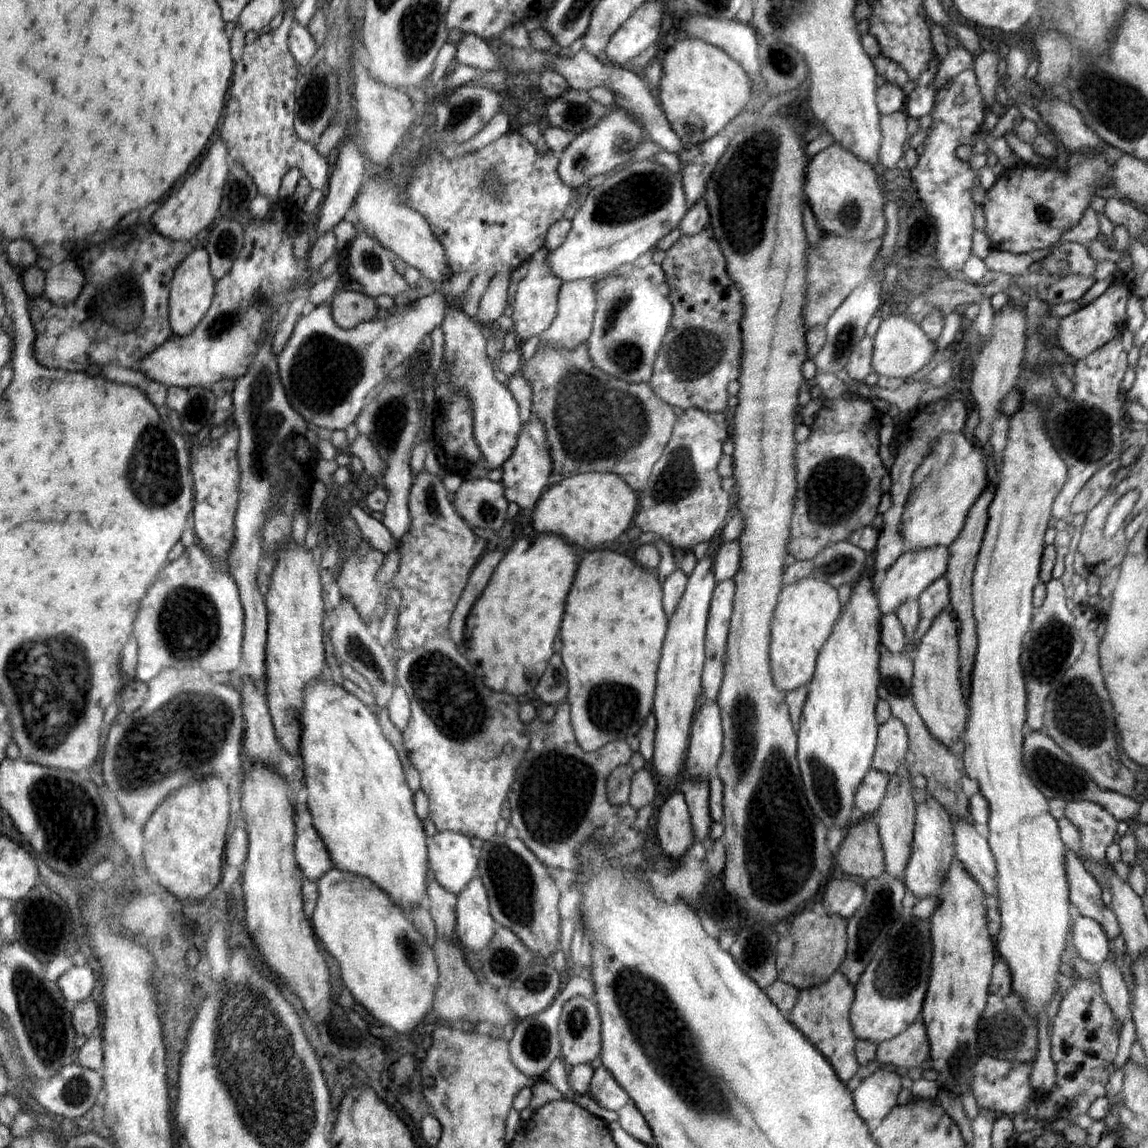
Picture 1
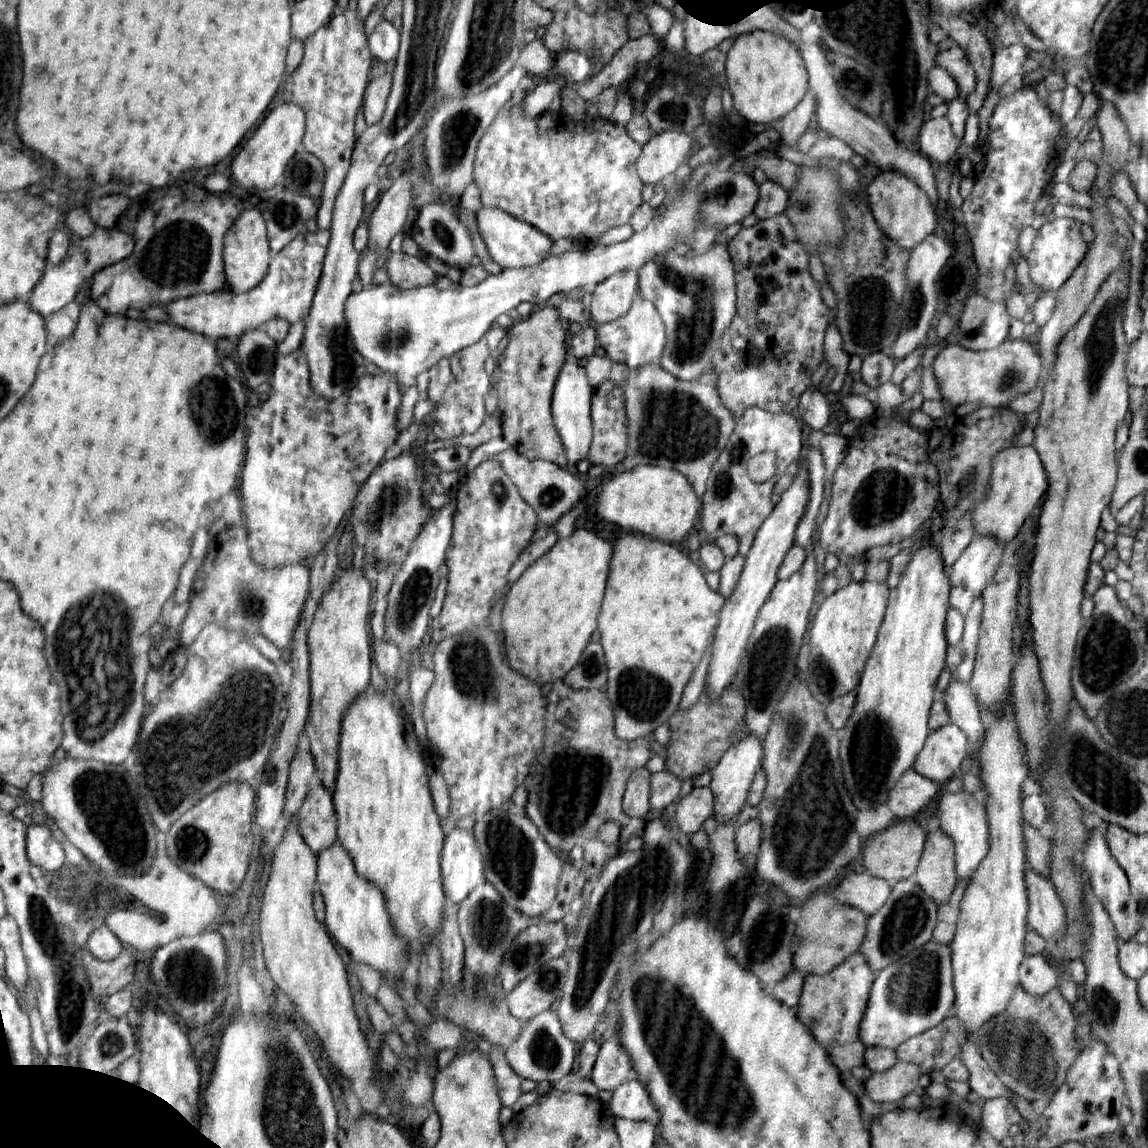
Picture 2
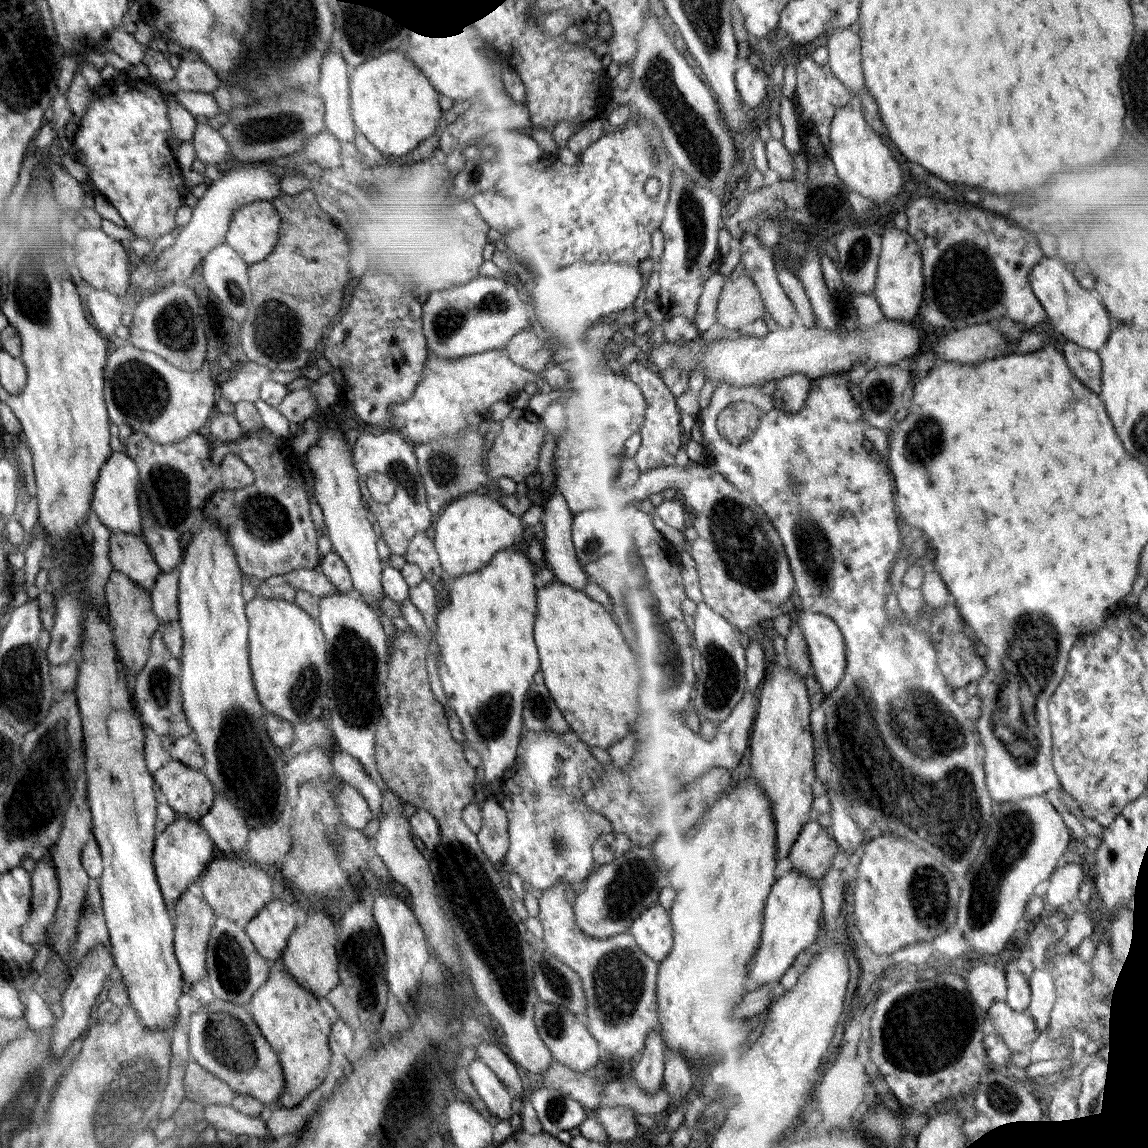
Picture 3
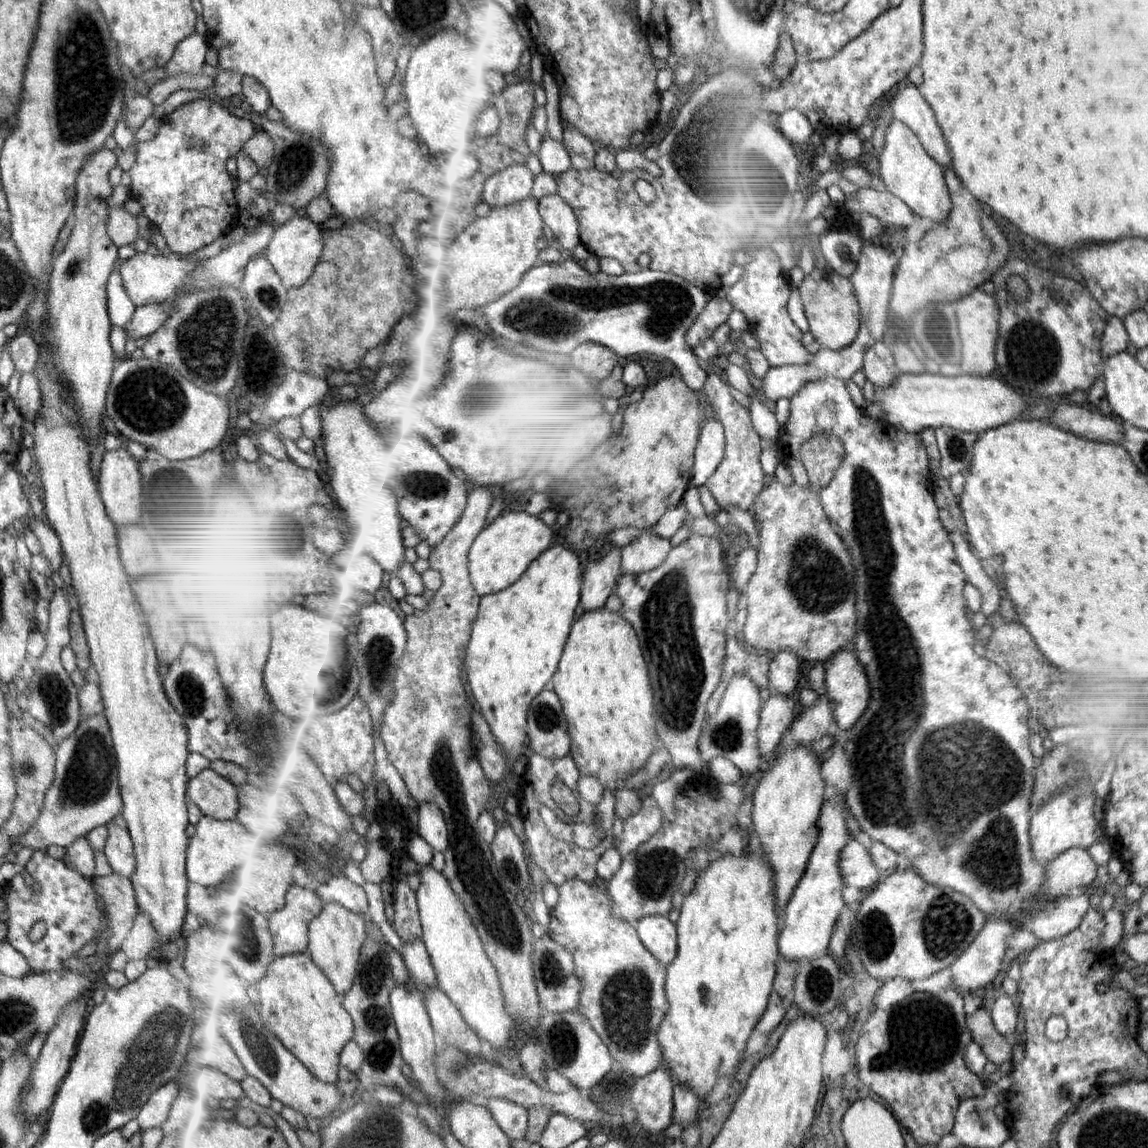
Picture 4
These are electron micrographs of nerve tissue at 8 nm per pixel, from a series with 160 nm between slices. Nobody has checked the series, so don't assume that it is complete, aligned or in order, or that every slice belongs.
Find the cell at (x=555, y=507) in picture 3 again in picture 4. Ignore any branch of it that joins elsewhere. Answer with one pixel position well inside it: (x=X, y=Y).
(x=602, y=576)

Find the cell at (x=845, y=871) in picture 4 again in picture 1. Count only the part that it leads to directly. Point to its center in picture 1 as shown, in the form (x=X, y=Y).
(x=310, y=856)

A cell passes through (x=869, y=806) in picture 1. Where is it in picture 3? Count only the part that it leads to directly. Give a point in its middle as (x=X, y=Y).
(x=224, y=824)

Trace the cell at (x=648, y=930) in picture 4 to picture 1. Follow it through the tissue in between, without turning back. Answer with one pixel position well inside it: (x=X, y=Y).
(x=451, y=861)

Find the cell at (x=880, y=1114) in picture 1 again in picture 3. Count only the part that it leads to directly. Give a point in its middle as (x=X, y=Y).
(x=221, y=1117)

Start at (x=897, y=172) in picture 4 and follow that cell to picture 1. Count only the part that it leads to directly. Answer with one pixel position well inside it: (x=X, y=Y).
(x=195, y=204)

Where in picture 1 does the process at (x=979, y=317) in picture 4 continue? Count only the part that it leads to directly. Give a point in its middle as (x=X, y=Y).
(x=191, y=290)

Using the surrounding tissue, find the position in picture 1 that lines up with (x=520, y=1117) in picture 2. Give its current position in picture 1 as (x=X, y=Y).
(x=524, y=1122)

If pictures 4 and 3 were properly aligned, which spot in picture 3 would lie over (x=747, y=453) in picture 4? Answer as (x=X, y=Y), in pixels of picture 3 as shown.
(x=664, y=443)

